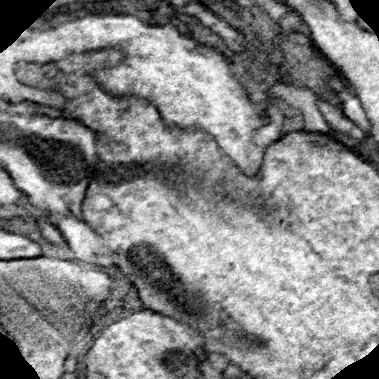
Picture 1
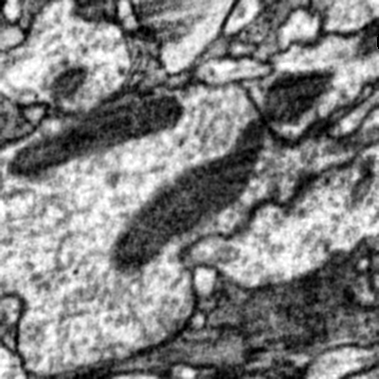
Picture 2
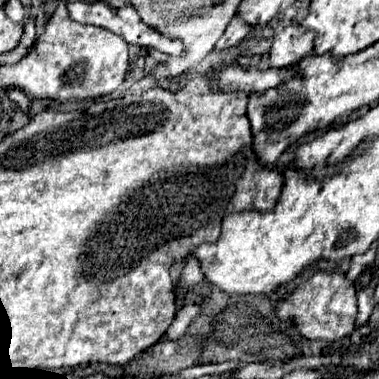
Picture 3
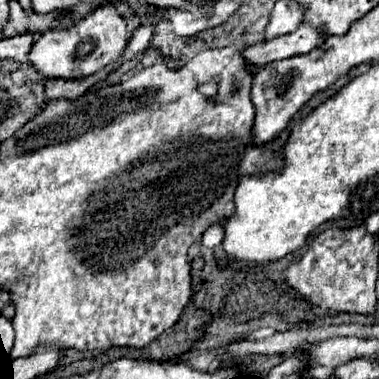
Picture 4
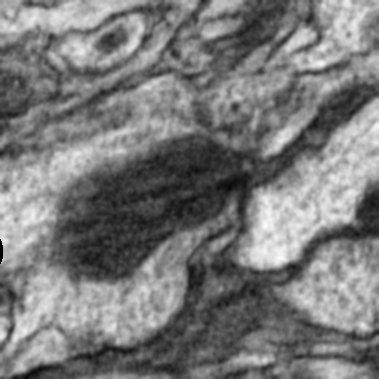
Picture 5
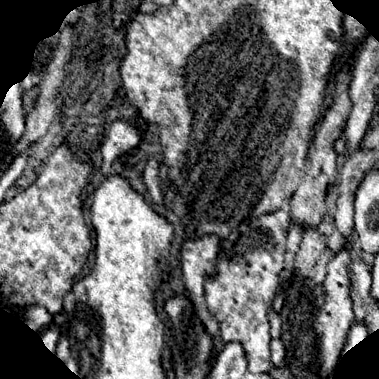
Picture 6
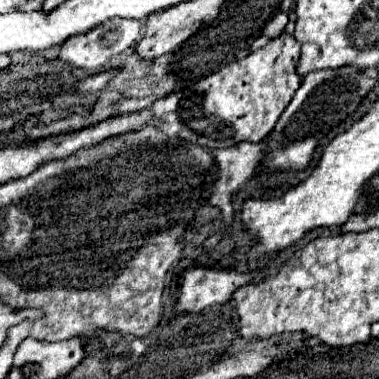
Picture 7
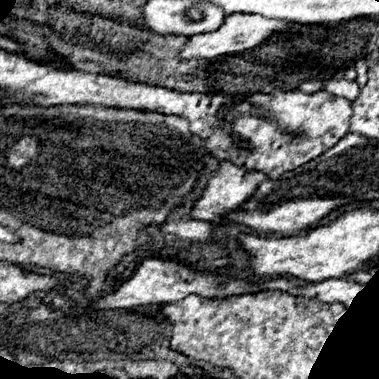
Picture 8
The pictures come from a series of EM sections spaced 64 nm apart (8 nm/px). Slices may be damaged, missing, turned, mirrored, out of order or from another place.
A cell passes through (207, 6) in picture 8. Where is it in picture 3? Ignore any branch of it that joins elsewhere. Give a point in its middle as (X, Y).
(73, 61)

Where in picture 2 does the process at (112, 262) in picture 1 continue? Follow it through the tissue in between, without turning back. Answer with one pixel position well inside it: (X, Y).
(216, 72)

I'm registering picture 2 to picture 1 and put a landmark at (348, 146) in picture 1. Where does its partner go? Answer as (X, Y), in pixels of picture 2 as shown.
(152, 347)

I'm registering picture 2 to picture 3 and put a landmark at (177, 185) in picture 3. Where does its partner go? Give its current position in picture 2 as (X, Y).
(189, 177)

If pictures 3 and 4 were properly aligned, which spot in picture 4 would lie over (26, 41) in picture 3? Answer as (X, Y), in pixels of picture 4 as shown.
(25, 29)

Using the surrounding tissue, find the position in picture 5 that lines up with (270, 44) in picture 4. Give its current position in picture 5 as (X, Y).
(288, 57)

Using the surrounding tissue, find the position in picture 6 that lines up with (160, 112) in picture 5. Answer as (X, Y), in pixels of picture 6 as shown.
(289, 200)

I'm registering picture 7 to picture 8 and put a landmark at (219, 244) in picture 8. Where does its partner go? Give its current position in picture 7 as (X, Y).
(240, 225)

